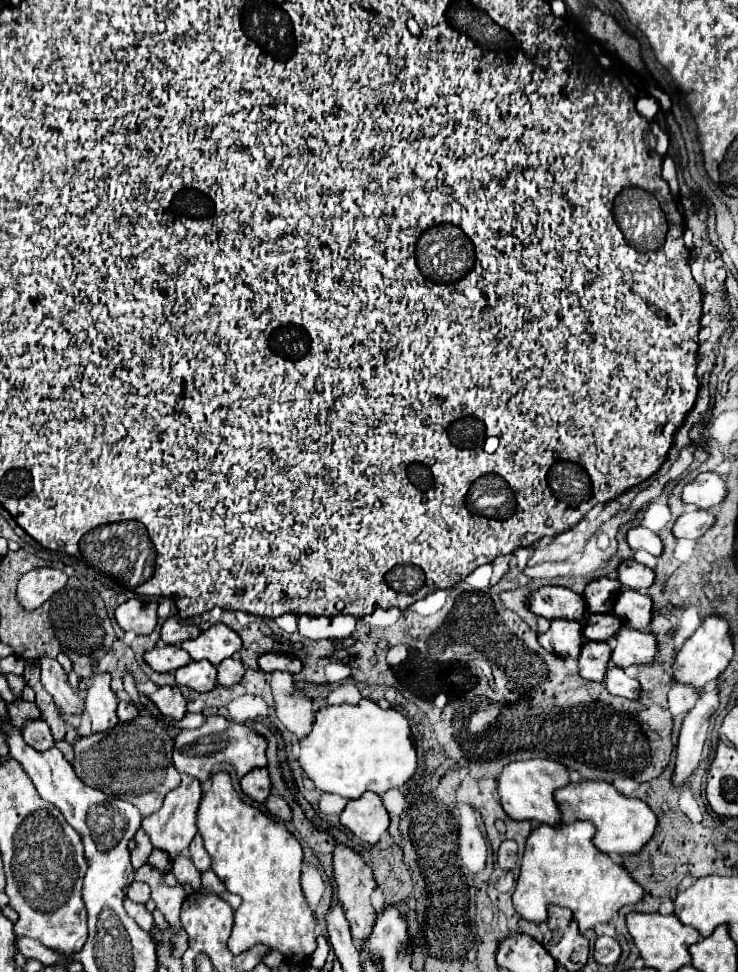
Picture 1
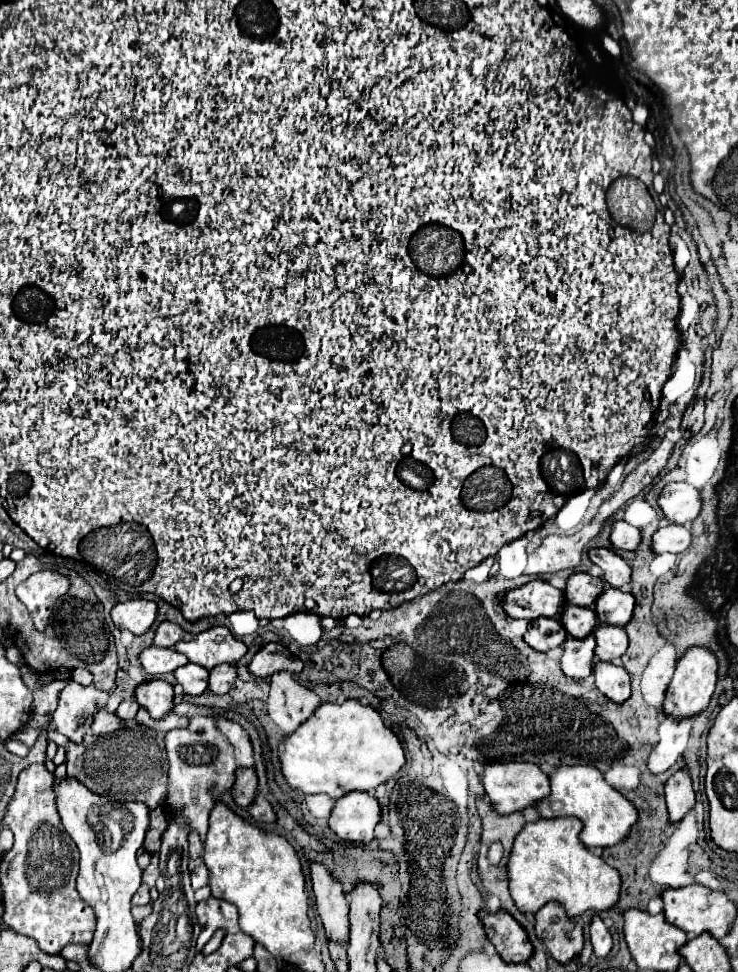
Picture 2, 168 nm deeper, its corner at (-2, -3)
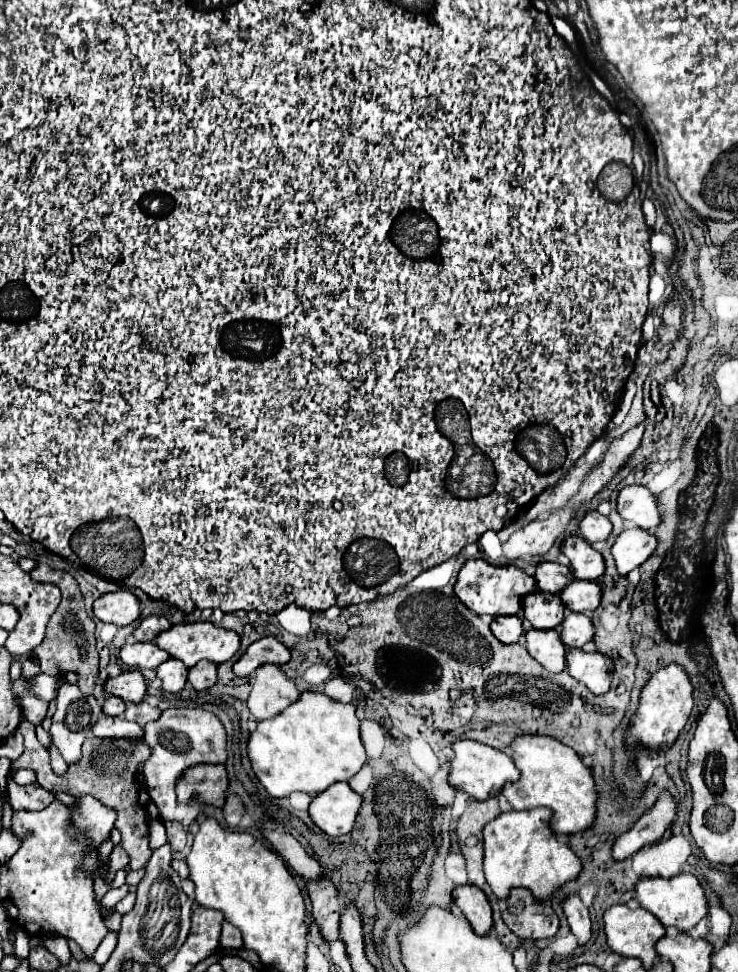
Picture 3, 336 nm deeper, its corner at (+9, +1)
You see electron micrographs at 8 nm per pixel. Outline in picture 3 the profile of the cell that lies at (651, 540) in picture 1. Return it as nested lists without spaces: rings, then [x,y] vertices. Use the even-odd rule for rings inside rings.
[[[588,511],[580,525],[578,525],[578,531],[582,533],[582,537],[588,541],[588,543],[596,543],[596,541],[606,541],[610,531],[612,531],[612,523],[608,521],[608,517],[600,515],[598,511]]]

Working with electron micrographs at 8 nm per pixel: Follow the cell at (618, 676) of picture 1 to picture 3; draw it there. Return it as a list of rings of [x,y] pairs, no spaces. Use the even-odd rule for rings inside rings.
[[[568,649],[566,651],[566,671],[576,681],[584,683],[594,695],[602,695],[610,689],[612,659],[598,651],[586,653],[582,649]]]

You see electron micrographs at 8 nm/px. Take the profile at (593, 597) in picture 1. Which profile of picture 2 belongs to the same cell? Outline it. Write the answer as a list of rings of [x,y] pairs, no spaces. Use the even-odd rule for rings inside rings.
[[[577,573],[577,575],[569,577],[565,597],[571,605],[591,607],[597,601],[597,595],[601,595],[603,589],[605,589],[603,579],[597,579],[589,573]]]

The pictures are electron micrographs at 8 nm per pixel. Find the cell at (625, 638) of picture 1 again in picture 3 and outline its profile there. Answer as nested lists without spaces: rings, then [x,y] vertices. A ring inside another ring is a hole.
[[[570,613],[560,623],[560,639],[566,647],[582,647],[594,639],[594,625],[584,613]]]

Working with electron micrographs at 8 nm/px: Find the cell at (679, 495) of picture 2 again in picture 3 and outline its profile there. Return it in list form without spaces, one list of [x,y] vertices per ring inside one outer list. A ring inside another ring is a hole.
[[[642,485],[624,487],[618,495],[616,511],[624,521],[630,521],[646,531],[654,529],[660,523],[656,497]]]

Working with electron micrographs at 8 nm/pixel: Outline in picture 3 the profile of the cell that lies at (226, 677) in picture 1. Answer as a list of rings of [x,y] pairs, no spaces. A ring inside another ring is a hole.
[[[198,661],[194,667],[188,669],[188,685],[196,691],[208,689],[216,683],[216,665],[210,661]]]

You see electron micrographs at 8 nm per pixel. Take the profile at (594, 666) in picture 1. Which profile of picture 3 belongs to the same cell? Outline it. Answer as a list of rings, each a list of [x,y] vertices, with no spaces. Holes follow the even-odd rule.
[[[528,629],[524,635],[526,649],[528,653],[548,671],[560,673],[566,669],[566,647],[558,637],[556,629],[548,631],[538,631],[538,629]]]

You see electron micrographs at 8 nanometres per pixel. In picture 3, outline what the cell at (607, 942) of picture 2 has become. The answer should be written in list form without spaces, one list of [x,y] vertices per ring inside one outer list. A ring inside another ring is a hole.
[[[568,895],[562,901],[562,911],[564,911],[564,915],[568,919],[568,925],[570,925],[572,933],[576,935],[578,943],[584,945],[590,939],[590,935],[592,935],[592,931],[590,931],[592,923],[590,923],[588,907],[580,901],[578,895]]]

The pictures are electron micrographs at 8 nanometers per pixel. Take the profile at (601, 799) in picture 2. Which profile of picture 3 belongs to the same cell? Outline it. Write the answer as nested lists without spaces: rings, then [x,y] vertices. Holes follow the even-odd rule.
[[[518,735],[514,737],[510,749],[512,759],[520,771],[520,779],[514,783],[506,783],[506,787],[502,787],[502,795],[508,799],[512,809],[552,809],[554,815],[550,819],[550,827],[558,835],[578,833],[592,825],[596,815],[594,779],[576,751],[546,735]]]

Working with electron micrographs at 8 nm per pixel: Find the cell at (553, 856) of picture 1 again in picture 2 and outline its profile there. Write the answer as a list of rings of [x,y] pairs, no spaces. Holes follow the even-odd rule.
[[[573,817],[539,819],[527,823],[515,839],[509,871],[511,897],[523,913],[535,915],[545,903],[559,901],[571,919],[581,917],[585,911],[601,913],[617,905],[621,895],[621,877],[601,857],[595,857],[579,839],[581,821]]]

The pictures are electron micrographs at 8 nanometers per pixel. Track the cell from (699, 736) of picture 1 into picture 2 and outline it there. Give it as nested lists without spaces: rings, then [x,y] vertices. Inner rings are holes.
[[[683,767],[675,771],[667,783],[665,783],[665,799],[667,799],[667,809],[669,809],[669,819],[681,821],[689,807],[695,803],[695,793],[693,793],[693,781],[689,775],[689,769]]]

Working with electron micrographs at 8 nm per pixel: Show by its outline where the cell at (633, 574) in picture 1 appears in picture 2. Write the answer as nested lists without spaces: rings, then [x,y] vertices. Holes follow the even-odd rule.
[[[591,549],[589,551],[589,557],[595,565],[599,565],[605,575],[603,579],[611,585],[611,587],[627,587],[629,585],[629,579],[631,579],[631,567],[629,563],[617,555],[615,551],[611,549]]]

